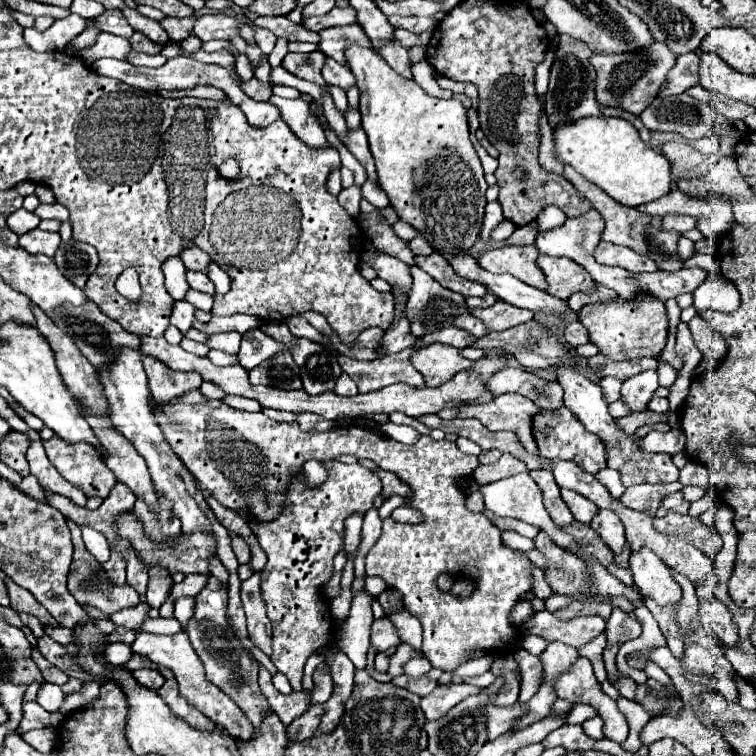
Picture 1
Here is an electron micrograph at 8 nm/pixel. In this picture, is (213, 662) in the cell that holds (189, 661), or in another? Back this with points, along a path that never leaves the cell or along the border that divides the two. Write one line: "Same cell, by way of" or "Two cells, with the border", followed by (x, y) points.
Two cells, with the border (183, 630), (188, 635), (194, 651), (202, 660), (207, 680), (220, 687), (240, 707), (244, 715), (252, 722), (253, 728)

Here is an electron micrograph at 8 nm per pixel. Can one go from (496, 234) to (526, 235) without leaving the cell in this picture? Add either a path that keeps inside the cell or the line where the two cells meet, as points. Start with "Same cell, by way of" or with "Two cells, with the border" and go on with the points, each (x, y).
Two cells, with the border (500, 245), (502, 241), (506, 241), (508, 237), (511, 237), (512, 233), (514, 233), (514, 231), (516, 231), (517, 228)

